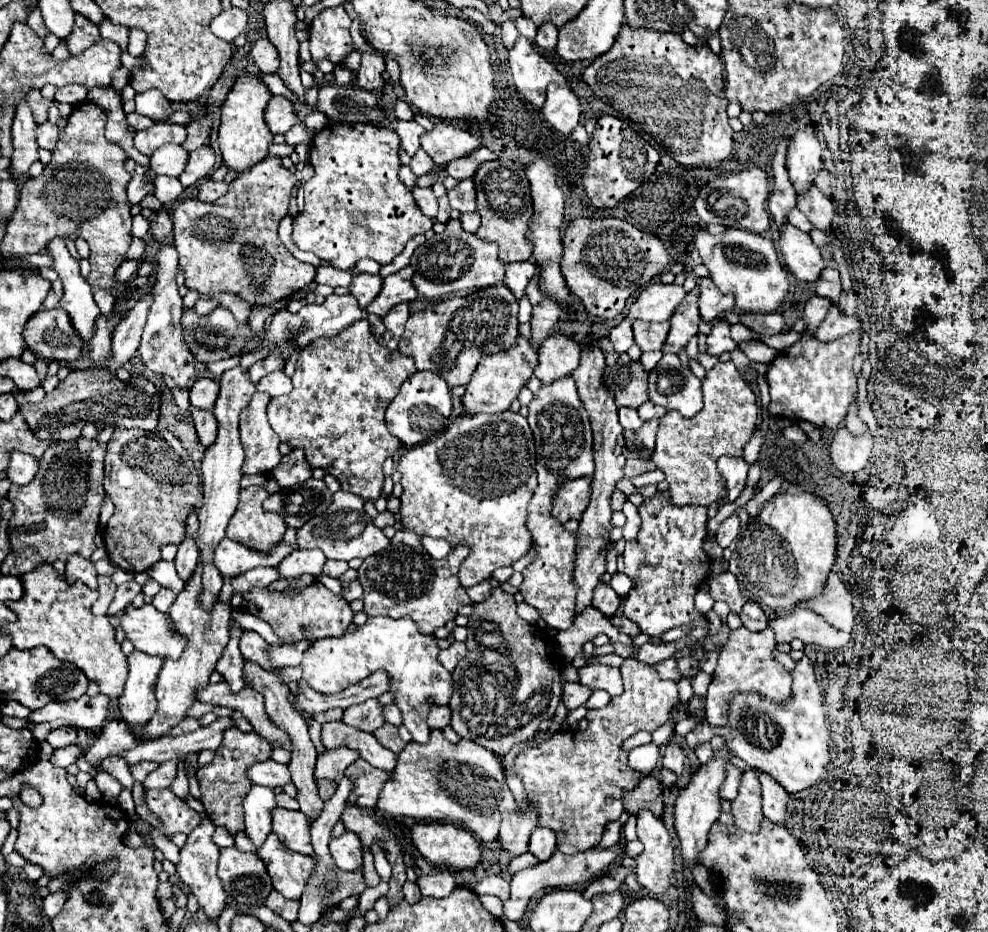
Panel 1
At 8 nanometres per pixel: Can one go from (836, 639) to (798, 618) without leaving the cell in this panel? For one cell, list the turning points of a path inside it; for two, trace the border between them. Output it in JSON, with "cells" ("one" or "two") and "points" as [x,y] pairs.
{"cells":"one","points":[[817,624]]}

